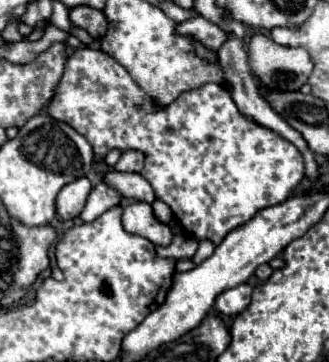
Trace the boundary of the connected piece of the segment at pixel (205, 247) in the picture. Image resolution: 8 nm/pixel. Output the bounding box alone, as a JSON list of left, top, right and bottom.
[192,241,214,265]

